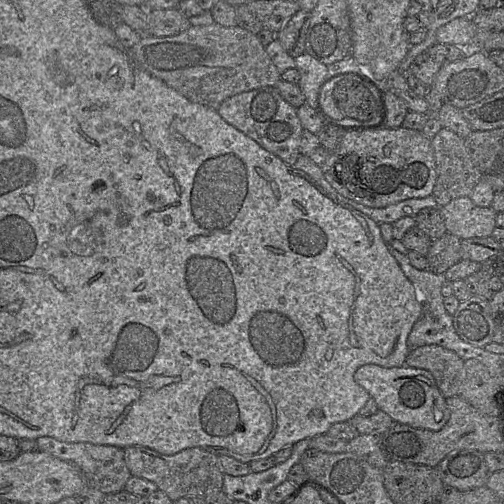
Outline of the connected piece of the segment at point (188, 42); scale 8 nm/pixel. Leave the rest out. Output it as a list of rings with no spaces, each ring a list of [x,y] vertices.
[[[214,22],[206,26],[191,25],[180,34],[169,37],[142,35],[130,51],[147,73],[191,102],[215,110],[234,95],[263,87],[275,87],[281,80],[281,73],[258,37],[239,26],[223,27]]]

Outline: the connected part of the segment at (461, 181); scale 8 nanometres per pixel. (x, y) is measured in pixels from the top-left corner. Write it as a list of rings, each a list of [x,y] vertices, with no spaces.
[[[442,128],[431,140],[436,167],[432,196],[438,207],[459,197],[470,197],[482,174],[473,164],[465,140]]]

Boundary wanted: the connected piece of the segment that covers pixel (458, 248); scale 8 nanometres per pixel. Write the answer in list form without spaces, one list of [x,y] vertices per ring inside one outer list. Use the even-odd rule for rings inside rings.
[[[446,232],[441,238],[432,240],[427,255],[428,270],[444,274],[462,260],[462,243],[457,236]]]

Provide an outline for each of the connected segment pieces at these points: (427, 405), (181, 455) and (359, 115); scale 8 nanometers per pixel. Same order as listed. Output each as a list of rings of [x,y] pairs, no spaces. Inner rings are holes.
[[[367,364],[360,366],[355,371],[354,381],[368,392],[375,401],[378,410],[389,415],[394,423],[438,431],[449,419],[446,399],[438,389],[435,379],[427,370],[407,365],[384,368]]]
[[[147,447],[124,448],[124,460],[132,476],[143,478],[155,483],[173,502],[183,497],[202,497],[222,490],[223,476],[218,456],[202,448],[187,448],[174,455],[164,455]]]
[[[341,74],[325,80],[318,107],[338,124],[372,124],[380,119],[377,88],[357,74]]]

